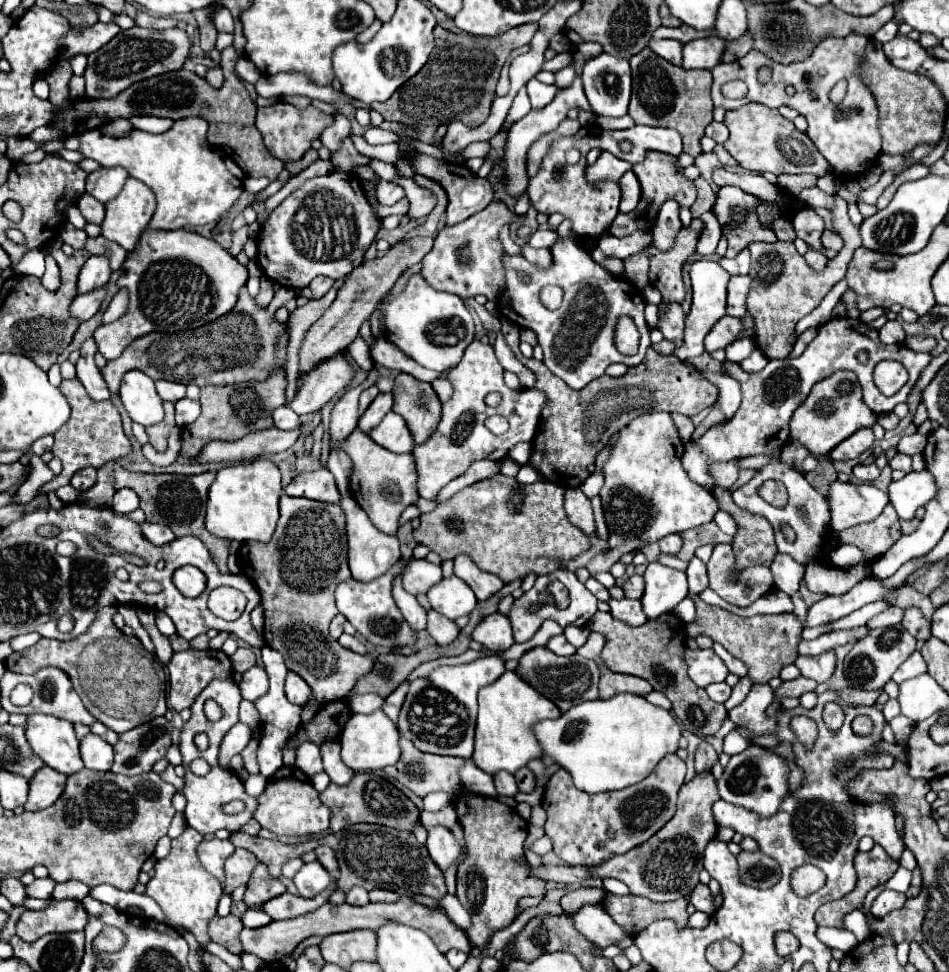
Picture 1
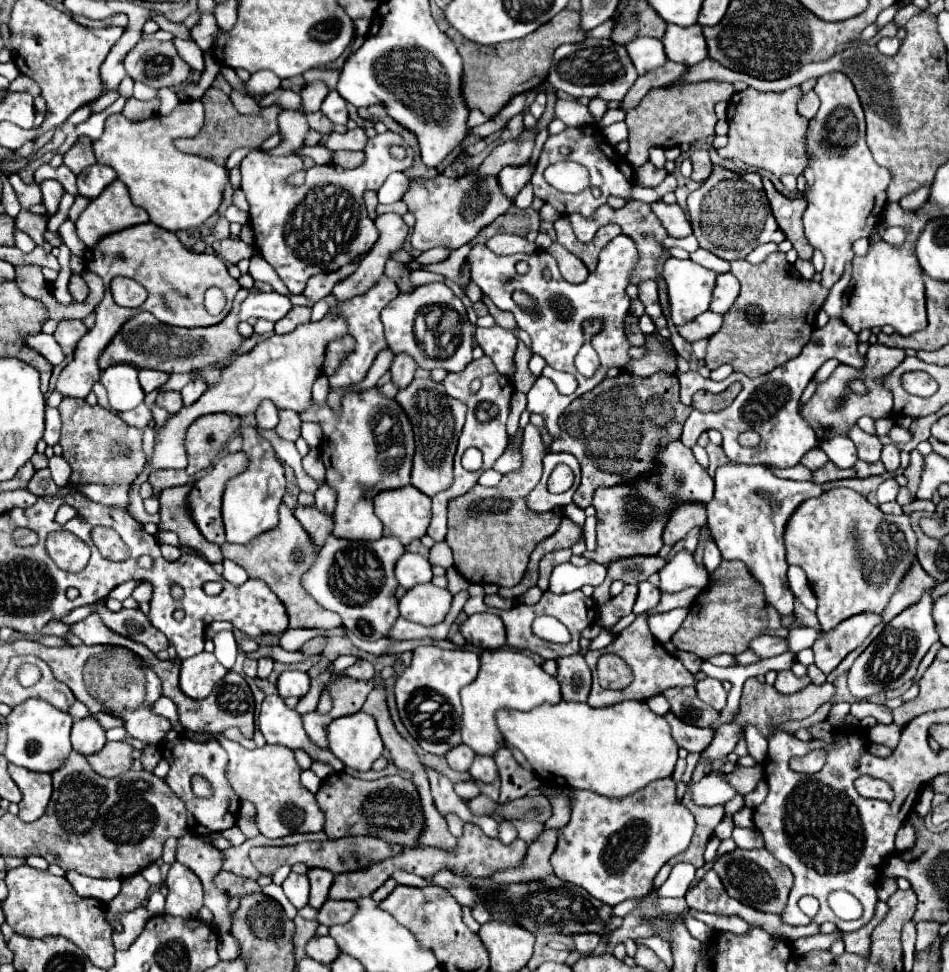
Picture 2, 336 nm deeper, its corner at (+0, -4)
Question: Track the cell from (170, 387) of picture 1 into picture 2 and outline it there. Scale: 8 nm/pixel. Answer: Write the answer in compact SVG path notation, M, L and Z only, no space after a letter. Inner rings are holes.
M139 369L139 383L141 383L141 389L145 393L151 393L159 387L163 387L167 383L169 375L163 373L163 371L153 371L153 369Z

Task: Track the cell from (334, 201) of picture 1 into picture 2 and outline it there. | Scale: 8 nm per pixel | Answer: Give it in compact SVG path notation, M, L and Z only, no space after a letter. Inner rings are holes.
M385 131L385 133L369 139L363 153L365 153L365 161L357 169L343 169L335 163L315 165L311 169L305 169L301 157L297 157L297 155L273 157L273 155L267 155L263 151L251 151L241 161L241 175L243 175L241 189L249 201L249 217L251 217L249 225L251 225L253 235L255 235L257 251L277 271L279 279L285 283L285 287L289 289L291 295L301 295L305 289L305 283L311 275L335 271L335 269L351 263L353 257L367 253L375 245L375 241L379 239L379 231L377 231L375 223L367 217L367 209L363 207L363 193L367 189L377 191L389 173L405 171L407 167L411 167L415 155L413 155L411 147L403 141L403 137L395 135L391 131ZM391 145L405 147L407 157L401 161L393 159L389 155ZM295 171L305 171L305 183L301 187L291 187L285 183L287 177Z

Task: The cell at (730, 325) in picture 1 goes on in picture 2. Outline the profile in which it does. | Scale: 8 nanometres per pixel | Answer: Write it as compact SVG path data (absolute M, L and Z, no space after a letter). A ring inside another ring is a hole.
M705 311L703 315L697 315L691 323L685 323L681 327L677 327L679 335L693 343L693 341L699 341L699 339L707 339L711 337L715 331L719 331L723 323L723 317L719 313L713 313L713 311Z

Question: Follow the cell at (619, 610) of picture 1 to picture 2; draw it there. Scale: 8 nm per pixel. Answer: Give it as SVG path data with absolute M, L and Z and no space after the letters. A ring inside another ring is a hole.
M649 581L639 583L639 597L637 597L637 603L633 607L633 613L641 615L641 613L653 609L659 603L659 595L661 595L661 591L655 585L651 585Z

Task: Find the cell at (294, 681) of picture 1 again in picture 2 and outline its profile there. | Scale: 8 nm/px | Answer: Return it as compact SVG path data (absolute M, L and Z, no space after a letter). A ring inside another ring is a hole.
M285 671L277 681L279 695L285 697L303 697L309 691L309 675L301 671Z

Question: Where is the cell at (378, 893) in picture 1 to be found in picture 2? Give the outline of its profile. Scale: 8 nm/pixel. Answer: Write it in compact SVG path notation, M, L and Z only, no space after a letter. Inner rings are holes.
M387 879L387 881L385 881L385 883L383 883L383 885L381 885L381 887L379 887L379 889L377 889L373 895L371 895L371 897L373 897L373 899L379 903L379 901L383 901L383 899L385 899L385 897L387 897L387 895L389 895L389 893L395 889L395 887L397 887L395 879Z

